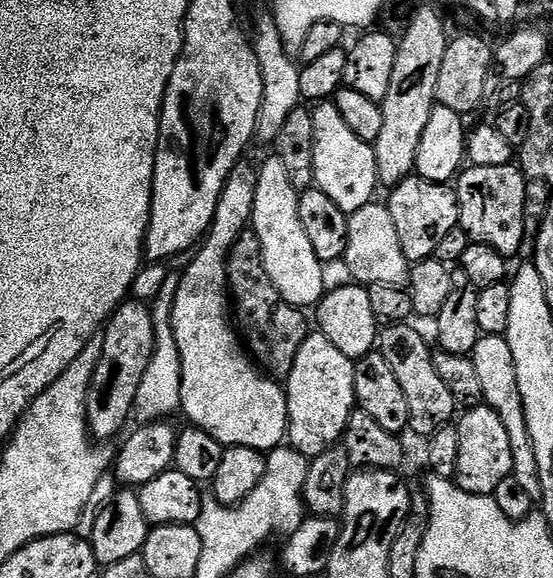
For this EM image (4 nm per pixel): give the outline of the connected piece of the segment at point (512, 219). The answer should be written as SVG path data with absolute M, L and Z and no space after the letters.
M509 164L498 168L482 168L469 165L455 179L454 189L460 205L460 224L469 239L481 242L512 260L520 254L525 240L524 209L526 208L526 184L519 165Z

